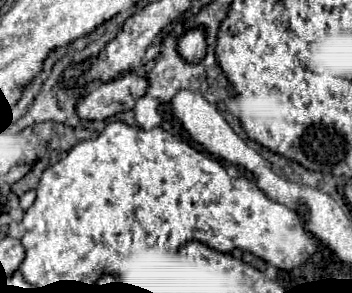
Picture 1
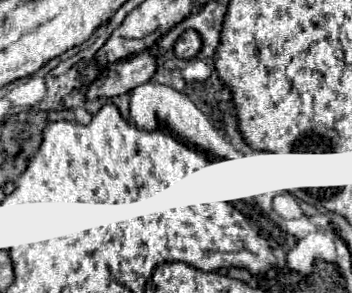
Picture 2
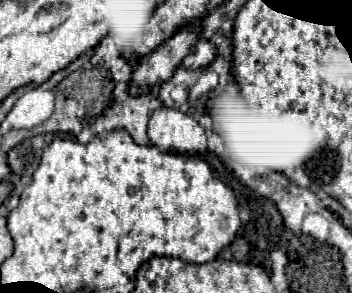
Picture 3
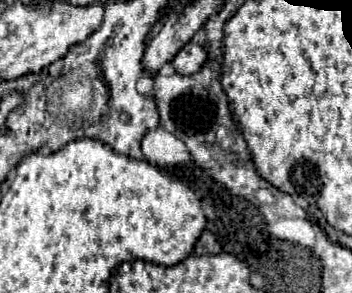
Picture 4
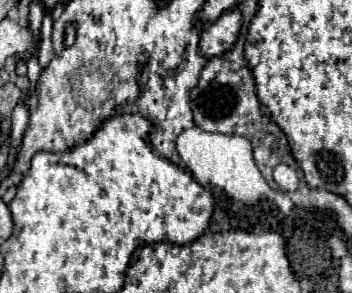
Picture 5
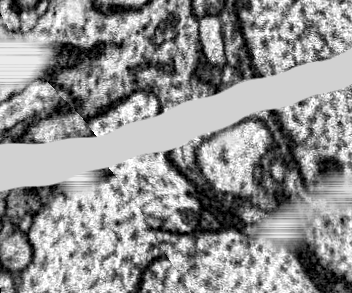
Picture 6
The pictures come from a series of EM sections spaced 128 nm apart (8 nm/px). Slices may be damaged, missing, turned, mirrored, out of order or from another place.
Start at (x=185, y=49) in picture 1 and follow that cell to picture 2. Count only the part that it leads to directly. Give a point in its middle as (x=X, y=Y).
(x=190, y=44)

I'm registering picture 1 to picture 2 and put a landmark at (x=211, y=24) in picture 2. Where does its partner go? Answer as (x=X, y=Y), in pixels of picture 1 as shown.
(x=222, y=19)

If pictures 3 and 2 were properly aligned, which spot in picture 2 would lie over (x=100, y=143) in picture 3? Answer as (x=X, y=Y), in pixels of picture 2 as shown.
(x=95, y=121)

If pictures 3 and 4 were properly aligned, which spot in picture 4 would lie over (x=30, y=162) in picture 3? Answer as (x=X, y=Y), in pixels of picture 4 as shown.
(x=10, y=171)

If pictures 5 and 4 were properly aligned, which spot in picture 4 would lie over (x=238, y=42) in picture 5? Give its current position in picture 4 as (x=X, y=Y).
(x=219, y=52)

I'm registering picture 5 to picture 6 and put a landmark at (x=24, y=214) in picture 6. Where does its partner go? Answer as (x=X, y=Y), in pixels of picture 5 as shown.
(x=7, y=180)

